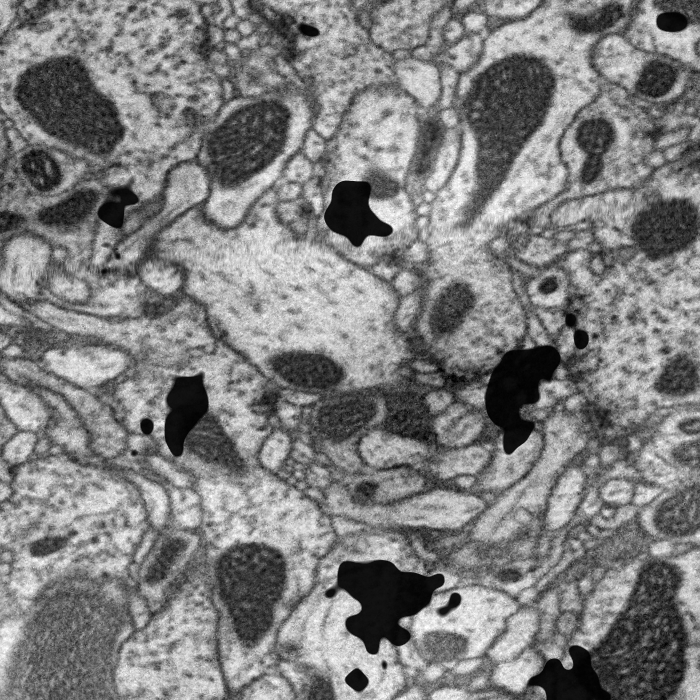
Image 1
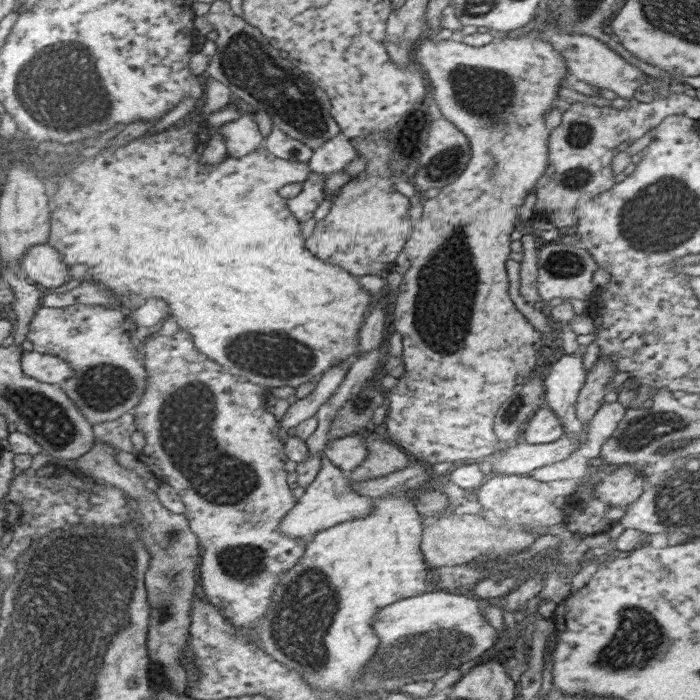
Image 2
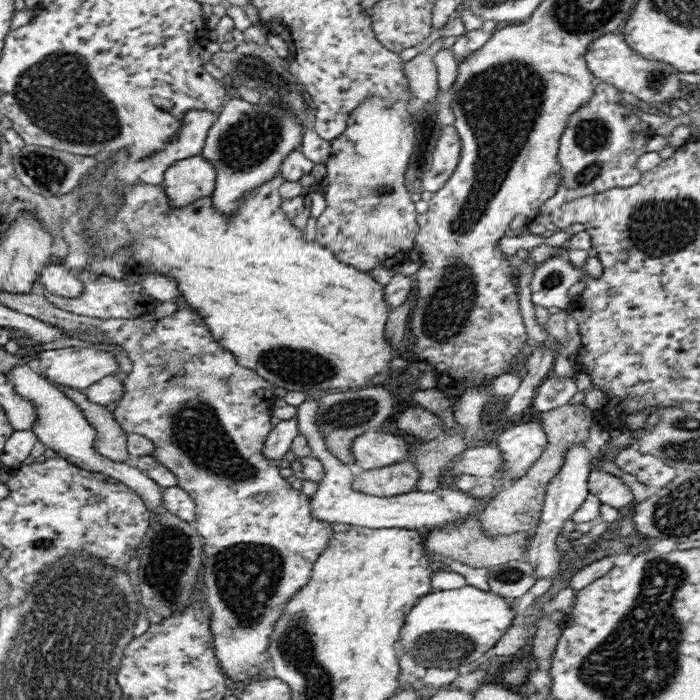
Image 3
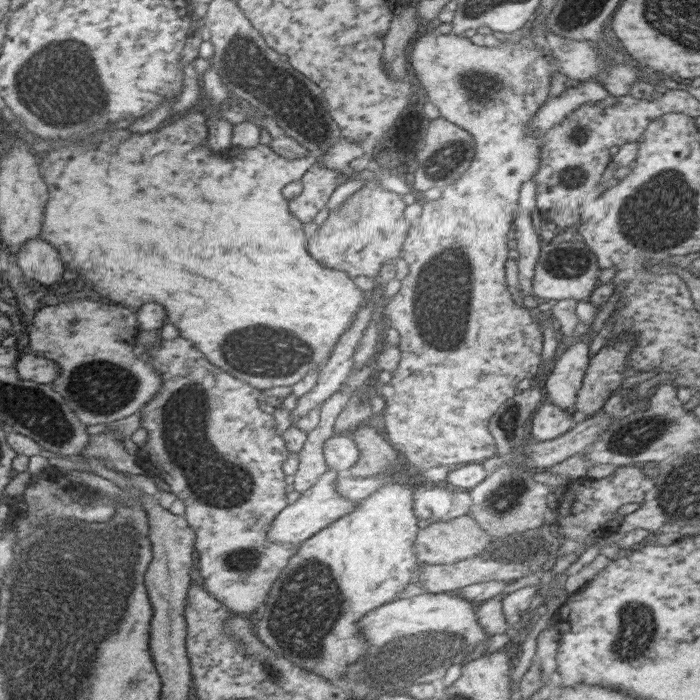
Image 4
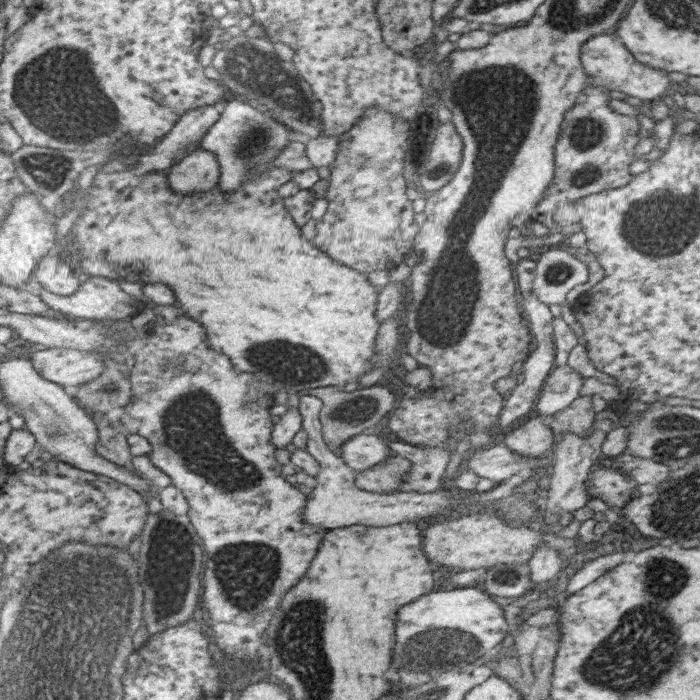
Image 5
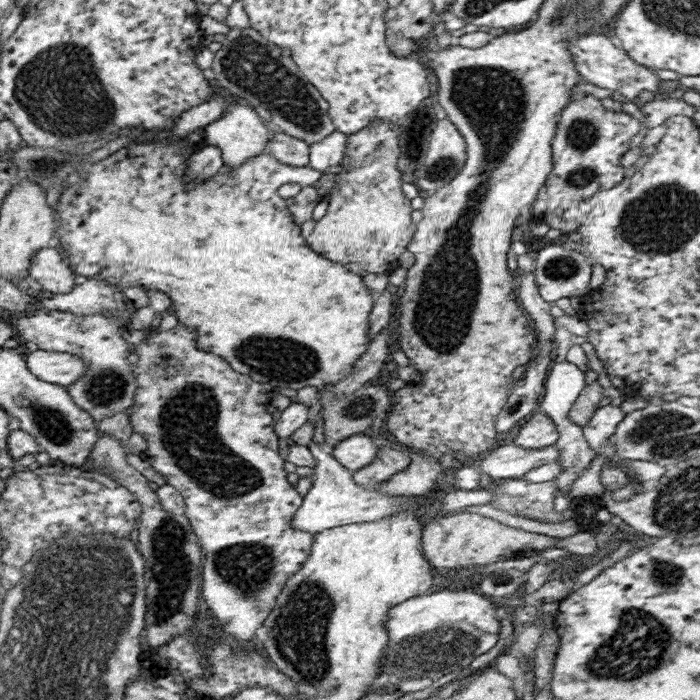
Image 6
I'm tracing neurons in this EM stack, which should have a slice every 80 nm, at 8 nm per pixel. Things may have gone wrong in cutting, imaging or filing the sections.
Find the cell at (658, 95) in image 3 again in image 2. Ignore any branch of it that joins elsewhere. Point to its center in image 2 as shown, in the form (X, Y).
(587, 59)

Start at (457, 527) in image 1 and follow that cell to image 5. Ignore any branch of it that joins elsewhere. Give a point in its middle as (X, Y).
(335, 503)

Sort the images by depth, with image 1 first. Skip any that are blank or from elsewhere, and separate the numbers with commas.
1, 3, 5, 6, 2, 4

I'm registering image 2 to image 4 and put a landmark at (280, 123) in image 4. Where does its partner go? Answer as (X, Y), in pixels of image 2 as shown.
(280, 123)

